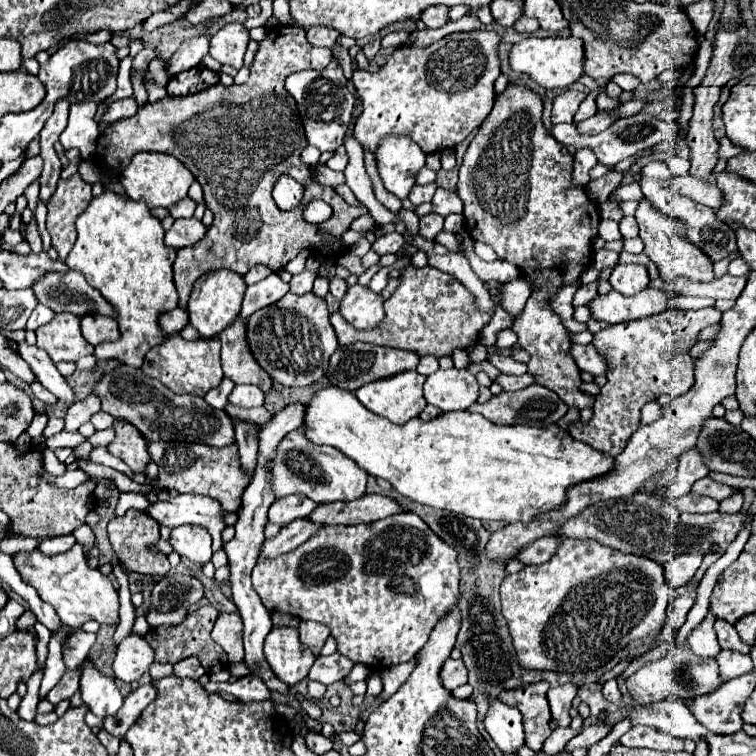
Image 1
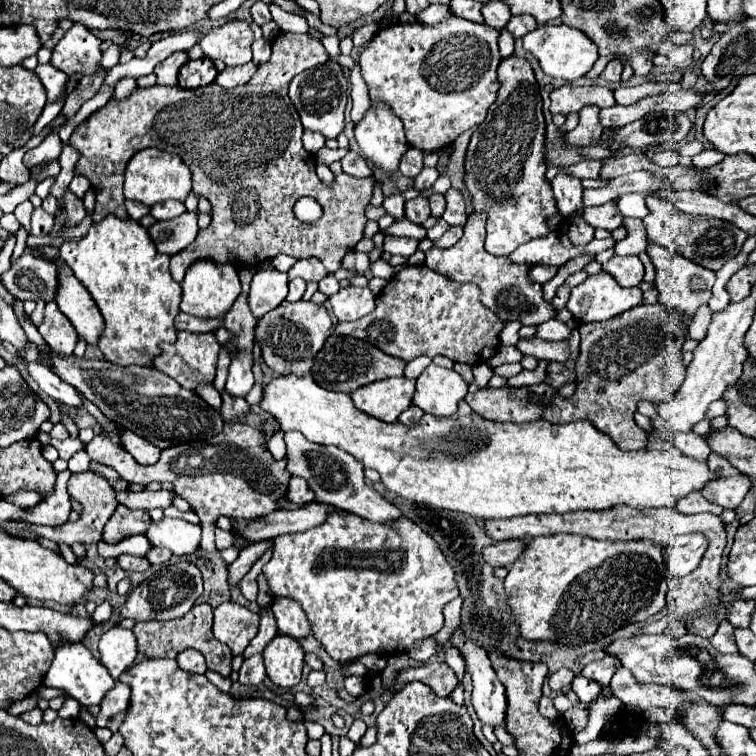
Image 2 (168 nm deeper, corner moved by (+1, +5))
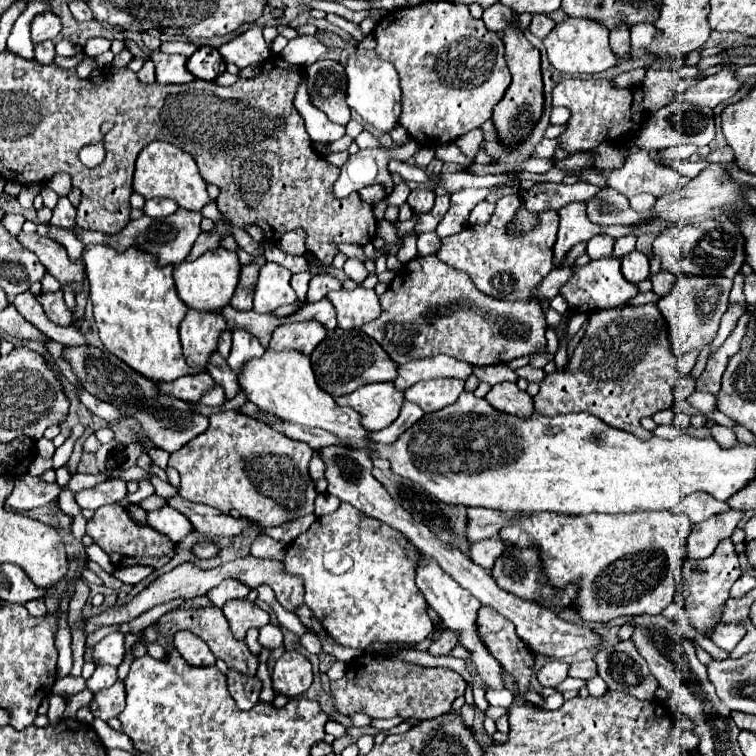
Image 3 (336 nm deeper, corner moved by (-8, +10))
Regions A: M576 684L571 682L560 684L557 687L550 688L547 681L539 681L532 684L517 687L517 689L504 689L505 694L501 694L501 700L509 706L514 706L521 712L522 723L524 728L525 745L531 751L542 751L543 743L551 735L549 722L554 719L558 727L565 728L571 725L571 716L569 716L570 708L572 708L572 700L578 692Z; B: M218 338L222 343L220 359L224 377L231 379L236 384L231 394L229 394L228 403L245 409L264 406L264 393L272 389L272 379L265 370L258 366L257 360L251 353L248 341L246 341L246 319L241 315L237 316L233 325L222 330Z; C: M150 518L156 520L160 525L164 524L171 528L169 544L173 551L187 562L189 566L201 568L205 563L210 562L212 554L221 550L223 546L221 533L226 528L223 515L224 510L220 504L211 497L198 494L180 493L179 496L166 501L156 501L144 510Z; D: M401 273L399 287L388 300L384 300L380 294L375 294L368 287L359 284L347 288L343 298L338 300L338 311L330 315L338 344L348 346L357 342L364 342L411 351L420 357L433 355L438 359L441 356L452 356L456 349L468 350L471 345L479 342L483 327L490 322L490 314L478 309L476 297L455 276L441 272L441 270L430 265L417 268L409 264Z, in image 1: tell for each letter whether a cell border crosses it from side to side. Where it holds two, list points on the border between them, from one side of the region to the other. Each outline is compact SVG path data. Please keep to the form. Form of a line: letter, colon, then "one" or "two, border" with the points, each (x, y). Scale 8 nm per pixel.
A: two, border (550, 688), (546, 692), (546, 698), (552, 718)
B: two, border (236, 385), (238, 383), (253, 383), (264, 392)
C: two, border (171, 528), (184, 523), (202, 525), (211, 536), (210, 547), (212, 553)
D: two, border (384, 300), (382, 320), (368, 329), (356, 328), (337, 311)

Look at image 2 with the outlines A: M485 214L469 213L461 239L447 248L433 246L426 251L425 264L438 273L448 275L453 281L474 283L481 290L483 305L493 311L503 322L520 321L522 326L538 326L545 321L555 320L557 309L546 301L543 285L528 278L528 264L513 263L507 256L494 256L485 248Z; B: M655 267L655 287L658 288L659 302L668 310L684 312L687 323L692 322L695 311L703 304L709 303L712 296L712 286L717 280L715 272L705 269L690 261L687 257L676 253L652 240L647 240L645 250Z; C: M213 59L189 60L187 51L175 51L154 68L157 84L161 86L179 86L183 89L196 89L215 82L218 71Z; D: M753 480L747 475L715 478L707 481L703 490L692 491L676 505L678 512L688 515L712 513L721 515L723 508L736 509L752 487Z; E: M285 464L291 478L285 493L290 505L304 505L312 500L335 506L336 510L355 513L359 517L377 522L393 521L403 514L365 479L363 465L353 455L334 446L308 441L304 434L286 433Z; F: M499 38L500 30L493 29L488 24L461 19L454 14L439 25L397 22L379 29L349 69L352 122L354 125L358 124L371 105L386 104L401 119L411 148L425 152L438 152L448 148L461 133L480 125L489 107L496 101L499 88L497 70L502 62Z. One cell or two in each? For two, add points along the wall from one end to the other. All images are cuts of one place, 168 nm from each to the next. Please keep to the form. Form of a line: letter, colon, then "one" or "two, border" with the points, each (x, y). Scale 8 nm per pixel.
A: one
B: one
C: two, border (188, 59), (177, 72), (177, 85)
D: two, border (702, 490), (701, 492), (709, 500), (723, 507)
E: two, border (291, 476), (302, 477), (314, 493), (315, 499)
F: two, border (358, 59), (361, 77), (365, 82), (372, 104)

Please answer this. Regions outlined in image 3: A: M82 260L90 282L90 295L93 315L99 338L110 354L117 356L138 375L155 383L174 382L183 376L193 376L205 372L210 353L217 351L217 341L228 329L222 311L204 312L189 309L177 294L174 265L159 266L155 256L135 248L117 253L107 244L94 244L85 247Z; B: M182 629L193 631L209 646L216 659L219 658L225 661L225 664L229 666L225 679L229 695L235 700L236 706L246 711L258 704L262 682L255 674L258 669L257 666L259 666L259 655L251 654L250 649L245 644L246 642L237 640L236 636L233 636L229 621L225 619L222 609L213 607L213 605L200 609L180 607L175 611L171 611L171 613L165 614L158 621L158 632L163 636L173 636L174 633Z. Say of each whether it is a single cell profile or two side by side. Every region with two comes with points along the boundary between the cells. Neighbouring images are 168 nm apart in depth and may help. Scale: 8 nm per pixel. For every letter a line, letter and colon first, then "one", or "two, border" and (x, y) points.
A: two, border (190, 309), (184, 314), (178, 325), (178, 336), (184, 359), (189, 365), (200, 371)
B: two, border (228, 668), (233, 667), (245, 675), (255, 676)

